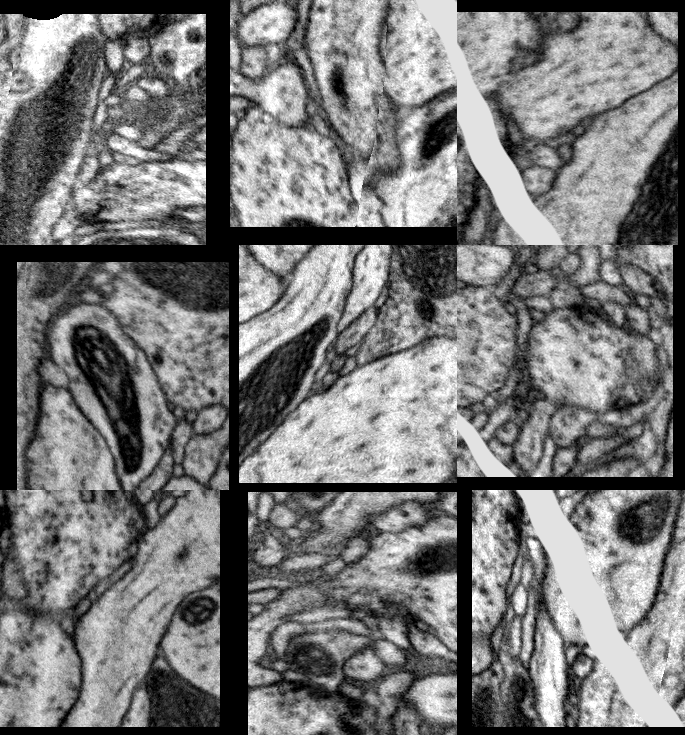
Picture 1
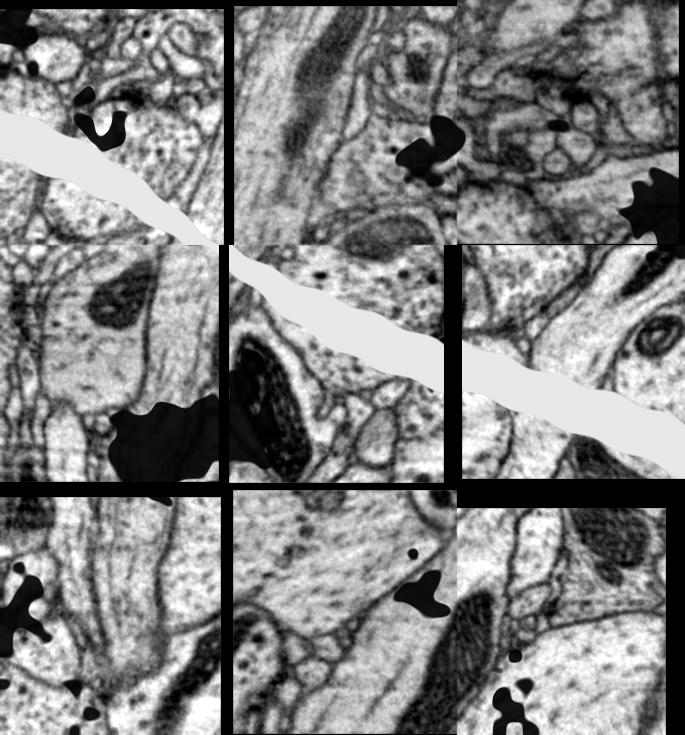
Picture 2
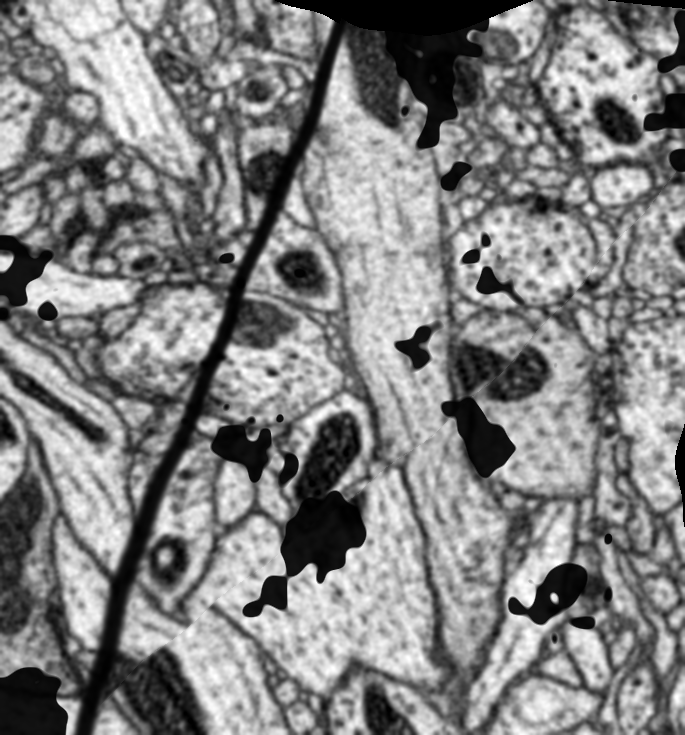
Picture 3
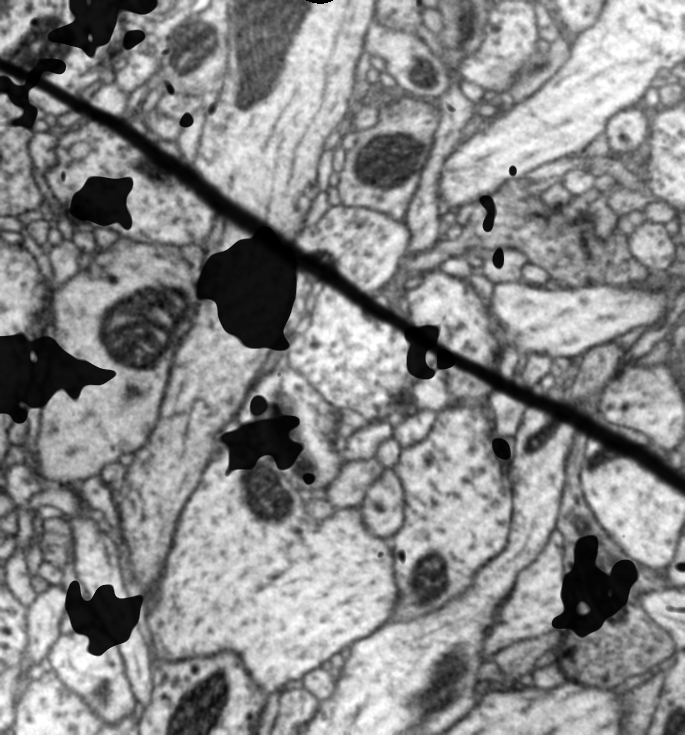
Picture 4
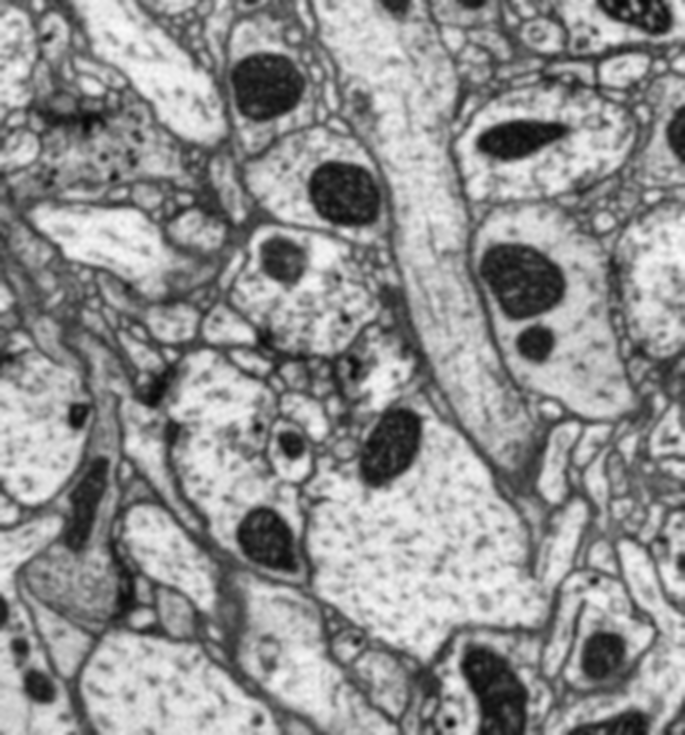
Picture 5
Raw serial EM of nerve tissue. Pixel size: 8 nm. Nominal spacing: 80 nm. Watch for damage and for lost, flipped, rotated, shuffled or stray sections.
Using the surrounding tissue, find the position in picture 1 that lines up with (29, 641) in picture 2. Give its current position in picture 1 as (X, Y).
(261, 87)

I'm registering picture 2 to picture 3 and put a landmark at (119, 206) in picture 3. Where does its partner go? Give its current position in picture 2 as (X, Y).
(548, 105)

